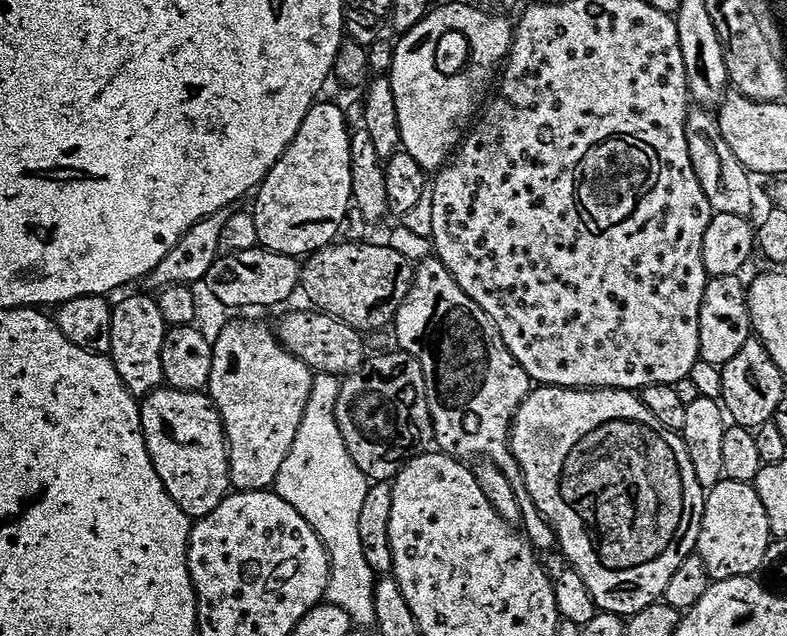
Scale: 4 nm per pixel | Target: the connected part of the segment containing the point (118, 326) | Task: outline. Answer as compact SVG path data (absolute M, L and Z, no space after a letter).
M132 296L113 307L110 359L124 385L137 398L147 397L164 384L162 346L165 331L162 310L153 297L151 300L148 296Z

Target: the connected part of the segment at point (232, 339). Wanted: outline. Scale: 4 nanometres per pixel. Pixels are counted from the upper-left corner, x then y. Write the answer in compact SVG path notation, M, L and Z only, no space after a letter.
M252 318L247 324L241 325L241 328L229 328L224 332L220 345L212 346L212 369L206 392L230 433L226 440L228 455L231 457L230 482L237 491L267 489L273 478L275 481L281 475L282 466L289 454L286 446L290 444L290 440L296 440L305 423L313 375L312 369L307 368L297 356L291 356L273 333L271 336L266 325L258 324Z

